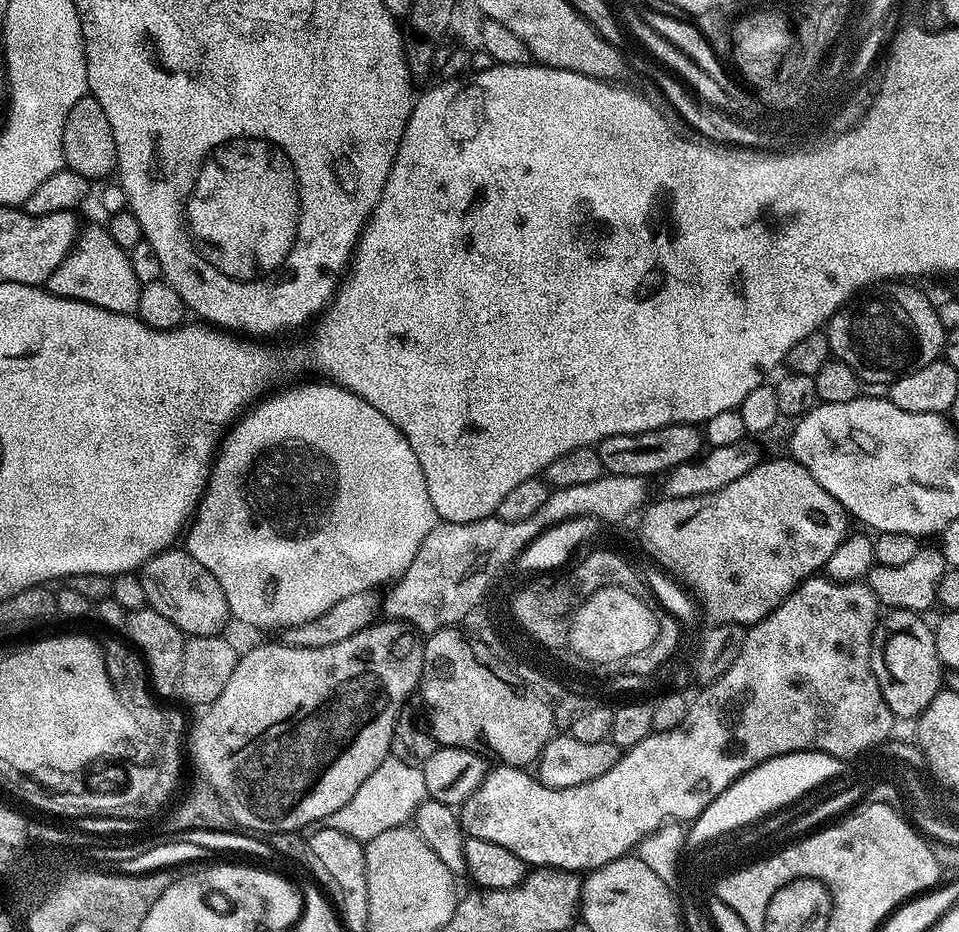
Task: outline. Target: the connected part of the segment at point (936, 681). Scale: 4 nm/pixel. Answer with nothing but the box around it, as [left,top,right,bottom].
[872,608,942,721]

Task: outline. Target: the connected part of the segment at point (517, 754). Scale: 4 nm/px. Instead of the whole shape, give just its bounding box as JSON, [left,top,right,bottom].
[418,627,553,769]

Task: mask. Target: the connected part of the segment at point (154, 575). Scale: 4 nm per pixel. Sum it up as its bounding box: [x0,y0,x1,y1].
[138,546,230,637]

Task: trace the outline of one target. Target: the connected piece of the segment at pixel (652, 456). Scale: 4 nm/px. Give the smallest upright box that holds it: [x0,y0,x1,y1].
[595,424,705,478]

